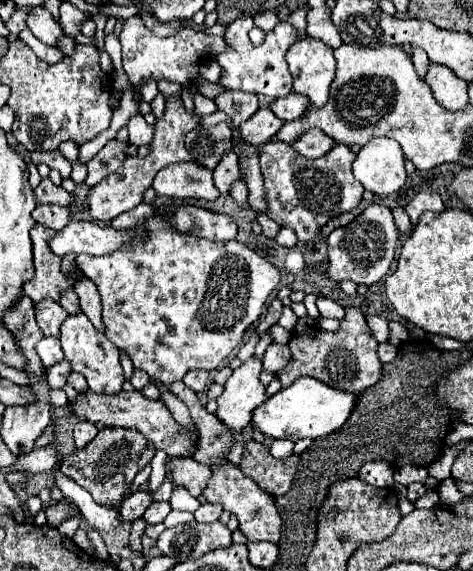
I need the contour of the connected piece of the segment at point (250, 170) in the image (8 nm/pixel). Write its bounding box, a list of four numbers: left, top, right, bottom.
[238,145,266,213]

